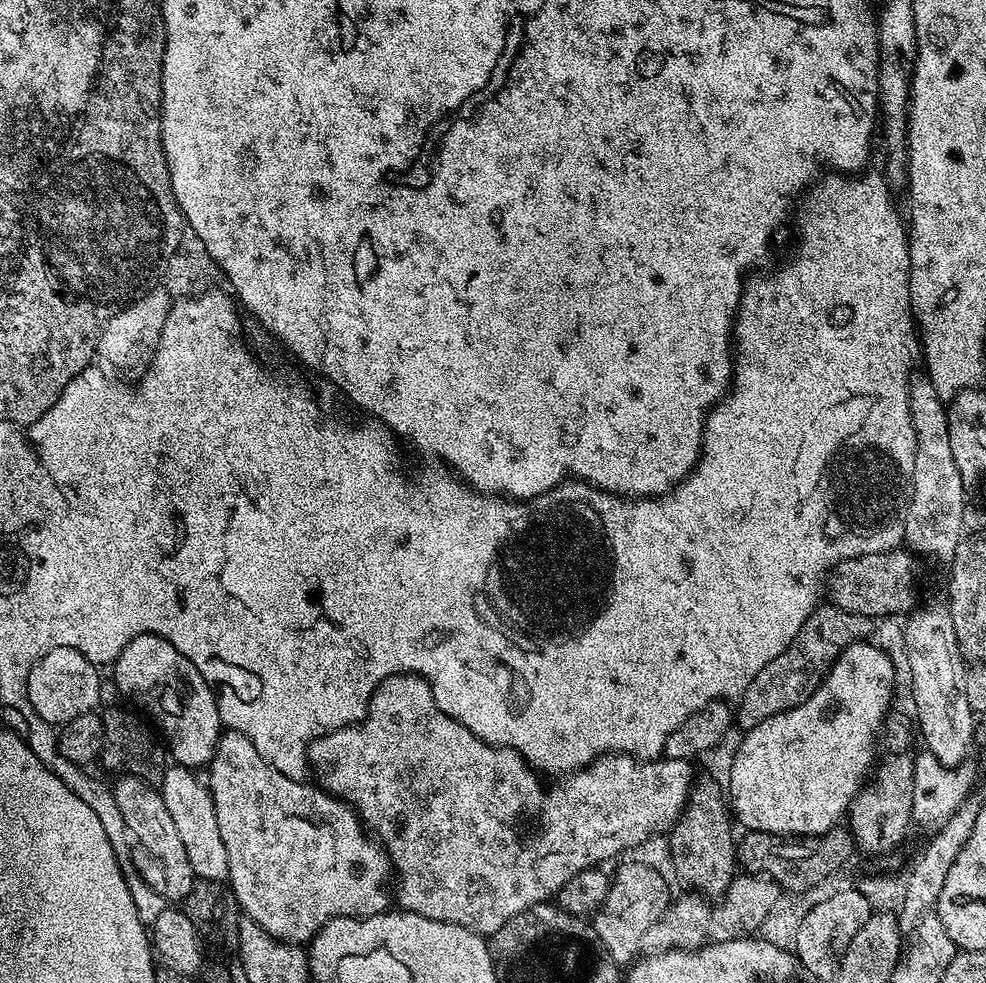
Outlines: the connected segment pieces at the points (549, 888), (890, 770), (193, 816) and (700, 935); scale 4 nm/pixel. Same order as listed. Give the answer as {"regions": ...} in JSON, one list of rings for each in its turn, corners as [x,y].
{"regions":[[[[399,672],[381,682],[376,687],[376,693],[372,695],[372,701],[368,703],[368,712],[358,723],[320,736],[308,745],[308,762],[314,776],[320,779],[317,780],[319,787],[336,799],[345,800],[363,820],[364,827],[375,837],[380,847],[388,853],[395,872],[394,900],[395,903],[396,900],[400,903],[397,905],[403,911],[457,924],[485,938],[494,935],[516,914],[522,914],[535,904],[551,901],[559,893],[560,888],[566,886],[566,882],[570,882],[570,878],[604,862],[600,860],[608,860],[627,848],[636,848],[639,844],[646,843],[656,831],[667,833],[680,819],[684,803],[688,801],[688,792],[694,783],[694,771],[692,772],[691,768],[693,765],[687,760],[638,760],[635,756],[626,755],[625,752],[606,752],[603,756],[596,757],[591,764],[561,775],[547,788],[540,781],[543,779],[536,769],[524,757],[519,756],[515,748],[501,748],[495,744],[488,744],[481,736],[475,736],[470,730],[466,730],[462,722],[447,716],[438,706],[438,702],[434,702],[434,694],[428,681],[414,672]]],[[[892,754],[887,758],[875,765],[870,779],[857,791],[846,813],[847,827],[861,853],[888,852],[898,847],[908,832],[908,824],[913,823],[915,759],[908,754]]],[[[173,763],[165,767],[158,785],[162,802],[166,802],[166,810],[178,829],[186,855],[190,858],[190,866],[194,866],[194,874],[202,880],[227,881],[230,858],[226,858],[226,846],[218,831],[218,814],[214,814],[214,802],[208,793],[207,783],[196,776],[199,775],[193,769],[183,768],[181,764]]],[[[737,874],[733,876],[728,891],[724,893],[720,904],[717,908],[711,908],[709,901],[700,894],[688,894],[692,896],[680,896],[669,903],[668,909],[664,911],[658,918],[658,922],[654,922],[654,926],[650,926],[650,930],[646,930],[646,934],[642,934],[641,949],[644,950],[667,950],[670,948],[701,948],[702,946],[710,946],[718,942],[739,941],[739,936],[744,936],[747,932],[756,932],[768,920],[768,915],[776,908],[776,903],[782,897],[782,889],[775,880],[765,878],[760,874]]]]}

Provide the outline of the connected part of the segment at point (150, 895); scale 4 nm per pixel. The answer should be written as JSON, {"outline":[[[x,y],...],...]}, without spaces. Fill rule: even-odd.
{"outline":[[[29,715],[27,719],[28,732],[26,731],[26,739],[30,750],[34,750],[36,757],[39,760],[43,760],[50,771],[58,774],[58,778],[62,778],[62,782],[66,782],[66,786],[70,790],[74,790],[74,794],[78,794],[78,798],[82,798],[82,802],[86,802],[86,806],[90,806],[90,810],[94,810],[94,814],[102,821],[102,827],[106,829],[106,838],[110,838],[110,846],[114,846],[114,854],[118,858],[120,869],[126,878],[126,886],[134,898],[134,906],[138,910],[138,918],[145,922],[156,920],[158,914],[162,914],[162,910],[166,907],[166,901],[159,891],[154,890],[151,883],[148,885],[140,877],[140,872],[136,869],[135,862],[132,861],[133,845],[130,843],[128,827],[126,822],[122,822],[122,810],[118,810],[118,804],[114,800],[111,787],[107,783],[104,785],[102,781],[95,780],[88,773],[88,770],[85,770],[81,765],[72,764],[69,760],[62,758],[62,754],[58,751],[58,732],[53,725],[34,715]]]}

